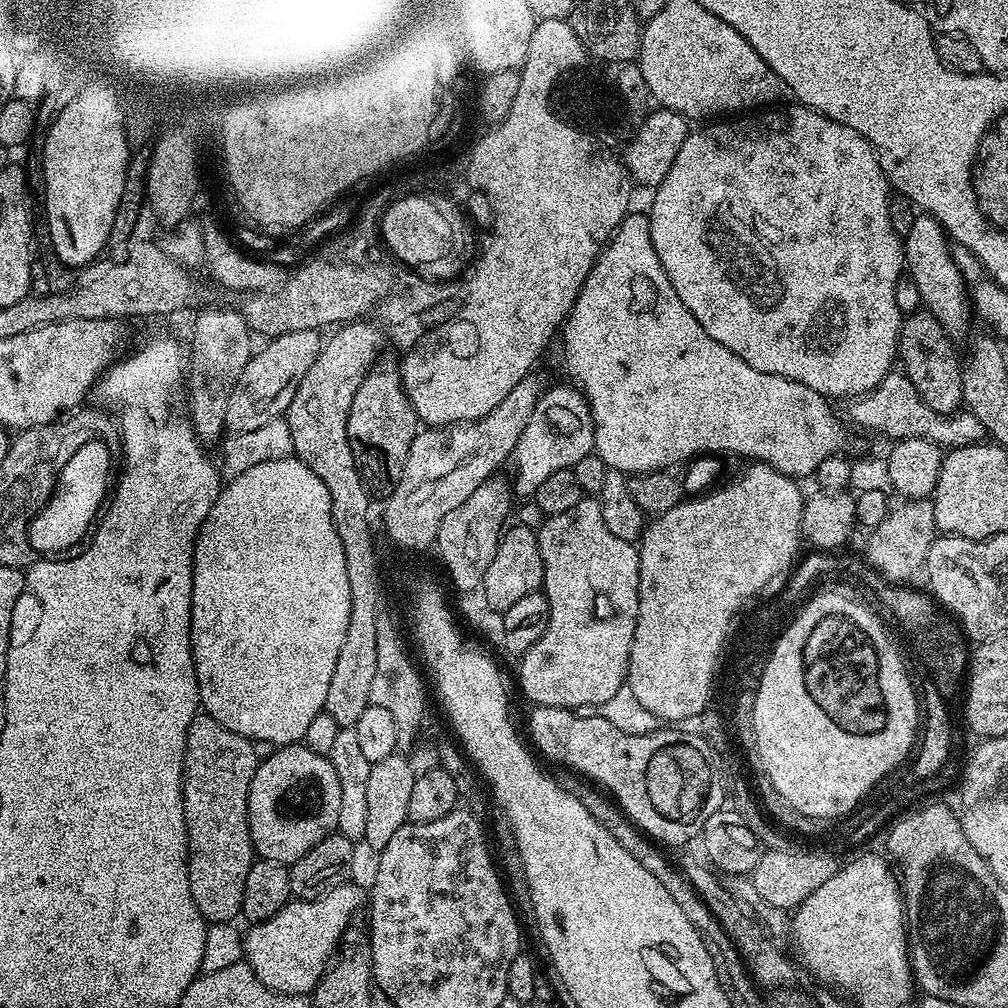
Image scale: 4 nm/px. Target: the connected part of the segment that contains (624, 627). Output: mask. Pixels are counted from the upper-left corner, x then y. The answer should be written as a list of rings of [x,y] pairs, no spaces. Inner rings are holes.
[[[585,498],[578,502],[578,506],[566,510],[563,514],[554,514],[547,517],[537,531],[538,550],[542,550],[542,566],[544,567],[544,583],[542,591],[550,606],[550,622],[546,626],[546,634],[526,650],[524,656],[519,657],[520,664],[520,688],[524,696],[536,706],[554,706],[555,708],[570,708],[573,710],[588,710],[593,706],[606,702],[606,698],[616,693],[619,688],[625,687],[628,679],[628,659],[630,658],[630,646],[634,642],[634,630],[638,622],[638,582],[640,581],[640,554],[637,545],[631,540],[617,538],[606,526],[602,518],[602,506],[599,499]]]

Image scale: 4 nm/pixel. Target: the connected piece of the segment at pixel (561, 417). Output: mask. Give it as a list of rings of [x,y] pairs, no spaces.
[[[571,383],[556,384],[549,387],[538,398],[538,406],[534,406],[534,414],[530,414],[530,422],[526,422],[526,430],[522,438],[518,438],[518,446],[512,452],[511,467],[516,467],[516,484],[514,480],[514,492],[517,497],[535,497],[538,486],[550,478],[550,474],[558,474],[558,470],[573,469],[586,455],[594,452],[596,447],[596,422],[594,409],[588,405],[588,397],[581,392],[579,387]]]

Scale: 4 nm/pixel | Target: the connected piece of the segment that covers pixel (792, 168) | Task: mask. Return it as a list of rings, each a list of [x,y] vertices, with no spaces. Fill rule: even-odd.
[[[799,102],[791,103],[785,103],[783,106],[772,106],[767,110],[757,111],[755,114],[740,114],[735,118],[708,122],[697,127],[700,128],[697,132],[696,129],[689,131],[686,142],[682,142],[682,150],[678,150],[678,158],[674,158],[674,166],[670,166],[670,174],[666,174],[666,178],[662,178],[662,182],[651,193],[652,209],[647,209],[646,215],[650,222],[652,249],[654,254],[658,254],[658,262],[662,266],[662,270],[666,270],[666,278],[670,282],[670,286],[674,286],[674,294],[678,298],[682,298],[682,306],[686,306],[686,310],[690,310],[690,314],[694,314],[694,318],[698,318],[698,326],[702,330],[706,330],[706,334],[710,338],[714,338],[716,344],[726,346],[726,350],[730,350],[730,354],[738,354],[738,358],[742,362],[746,362],[746,366],[754,366],[754,370],[762,370],[762,374],[781,376],[787,380],[793,380],[796,384],[810,386],[810,390],[817,392],[820,396],[829,398],[835,398],[835,396],[848,396],[847,398],[864,396],[870,390],[874,390],[874,386],[878,386],[878,382],[882,382],[882,378],[886,378],[888,372],[893,371],[898,360],[900,346],[902,311],[900,312],[900,304],[896,301],[896,287],[899,286],[900,276],[902,280],[902,273],[905,271],[904,245],[902,237],[890,226],[890,214],[888,213],[890,185],[888,179],[884,177],[884,171],[878,162],[876,151],[872,149],[872,143],[866,138],[862,138],[862,134],[858,134],[858,130],[850,130],[850,126],[842,126],[814,110],[805,108]]]

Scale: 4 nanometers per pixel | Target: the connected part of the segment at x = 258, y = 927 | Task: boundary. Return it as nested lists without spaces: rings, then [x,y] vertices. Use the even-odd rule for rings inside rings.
[[[345,882],[322,894],[317,900],[293,899],[278,914],[268,920],[262,920],[251,925],[249,932],[243,933],[244,960],[252,968],[254,975],[270,990],[283,992],[285,996],[302,996],[311,993],[318,981],[324,977],[330,961],[337,955],[338,945],[344,938],[344,932],[353,923],[356,911],[365,907],[366,892],[353,882]]]

